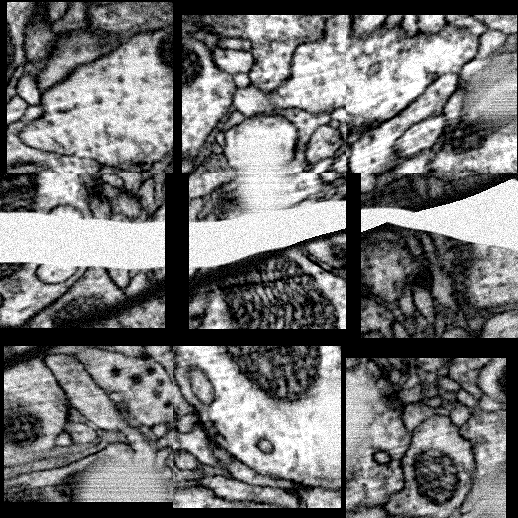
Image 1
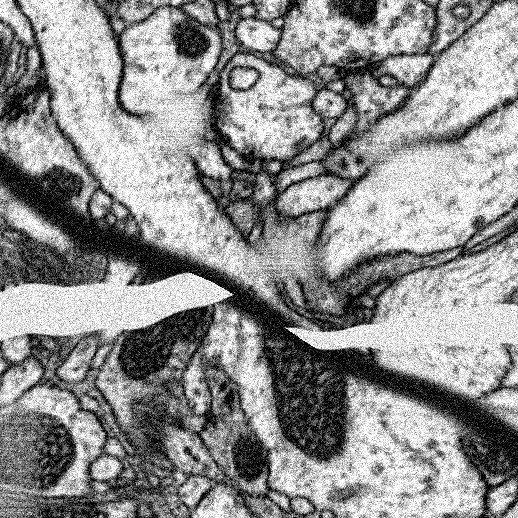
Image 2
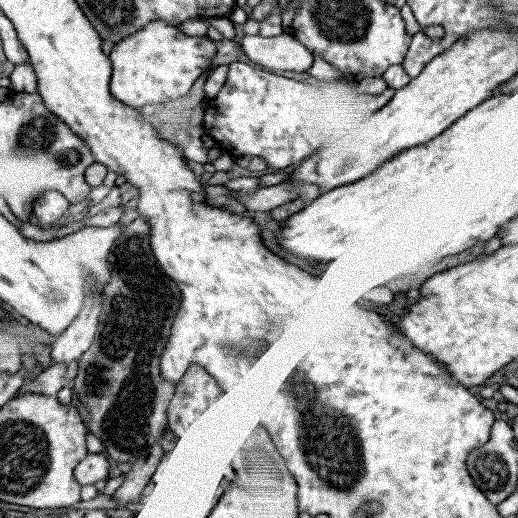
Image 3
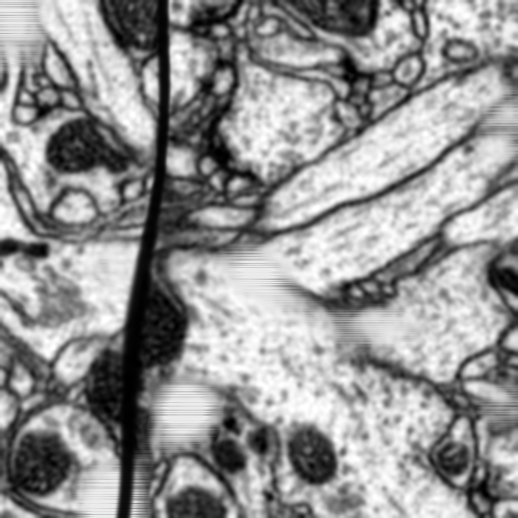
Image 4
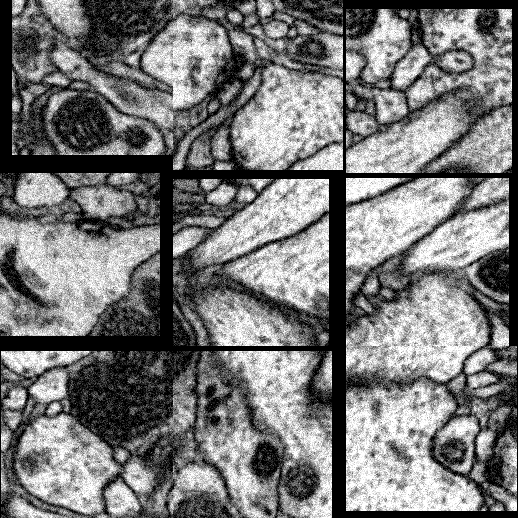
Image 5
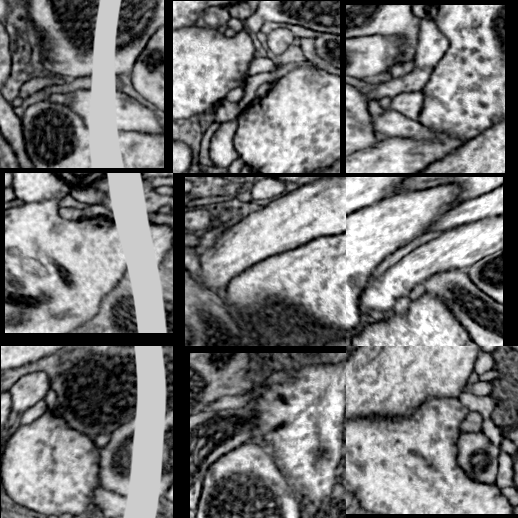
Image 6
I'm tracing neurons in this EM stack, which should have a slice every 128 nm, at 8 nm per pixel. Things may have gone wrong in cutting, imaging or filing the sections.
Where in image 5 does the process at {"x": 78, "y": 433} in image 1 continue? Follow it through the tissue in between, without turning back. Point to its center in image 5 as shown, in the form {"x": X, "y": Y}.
{"x": 122, "y": 501}

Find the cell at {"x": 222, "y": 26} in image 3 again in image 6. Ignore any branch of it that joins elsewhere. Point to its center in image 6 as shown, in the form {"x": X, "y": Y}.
{"x": 309, "y": 120}

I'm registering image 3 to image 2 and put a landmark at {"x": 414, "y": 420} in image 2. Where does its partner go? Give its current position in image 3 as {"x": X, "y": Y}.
{"x": 424, "y": 440}

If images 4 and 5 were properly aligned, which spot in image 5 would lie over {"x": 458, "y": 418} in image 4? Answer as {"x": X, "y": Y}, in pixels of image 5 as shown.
{"x": 463, "y": 407}

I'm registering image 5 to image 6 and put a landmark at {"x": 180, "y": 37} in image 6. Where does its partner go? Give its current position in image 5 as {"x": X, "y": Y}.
{"x": 180, "y": 26}

